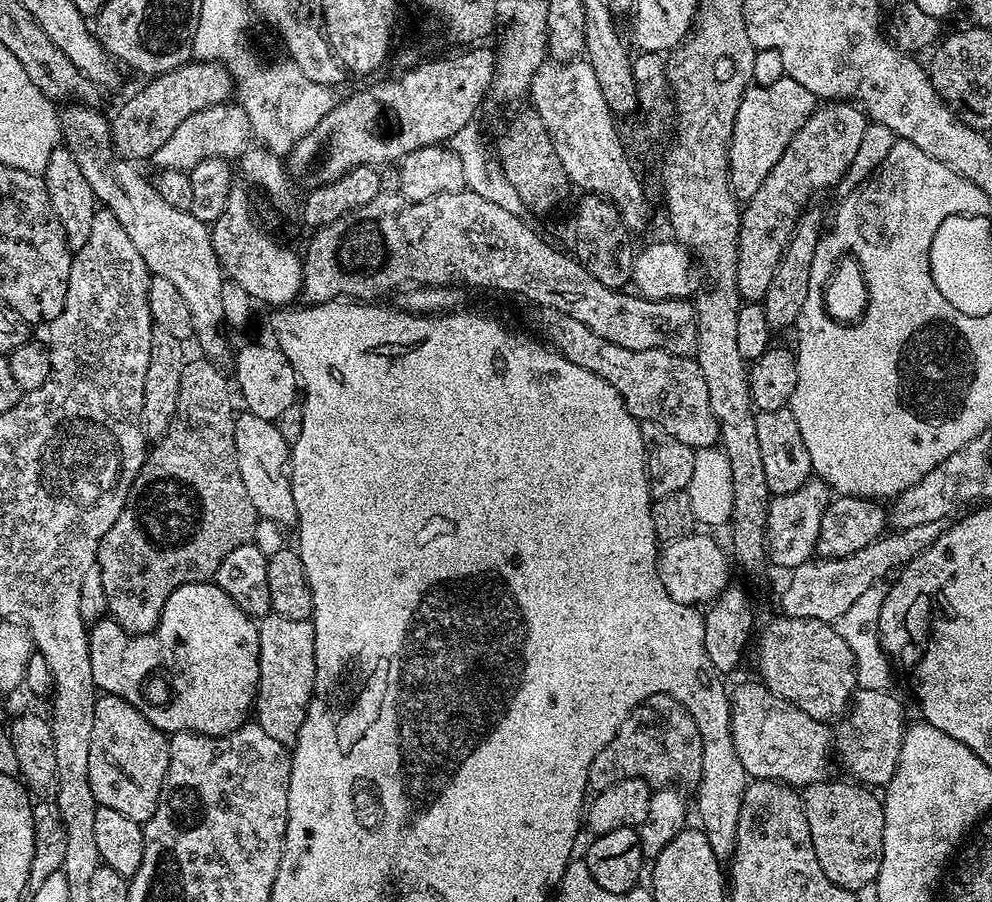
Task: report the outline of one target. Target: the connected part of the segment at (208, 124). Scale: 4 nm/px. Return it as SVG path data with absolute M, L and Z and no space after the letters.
M229 102L210 106L206 110L198 110L174 130L174 134L158 150L154 157L154 164L157 169L162 168L183 168L191 170L198 166L206 158L222 158L229 162L243 157L249 148L253 147L254 135L247 112L239 103Z

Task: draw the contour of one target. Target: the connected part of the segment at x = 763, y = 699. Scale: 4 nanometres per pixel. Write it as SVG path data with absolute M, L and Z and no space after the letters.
M759 682L740 684L736 689L731 689L730 705L732 708L732 745L752 780L776 780L779 784L803 786L829 779L828 760L830 764L834 736L825 721L810 718L810 714L786 702L786 698L778 698L778 694L774 694L767 686Z

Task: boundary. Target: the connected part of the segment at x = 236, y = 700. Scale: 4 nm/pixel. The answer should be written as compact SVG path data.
M215 582L206 584L187 584L178 586L170 598L166 598L166 606L160 615L158 626L152 632L142 636L133 636L122 626L118 626L111 618L101 618L91 625L88 637L90 646L90 666L94 670L94 682L101 693L110 696L121 696L130 706L134 706L148 719L155 728L165 734L174 732L197 732L200 736L225 736L230 734L249 719L256 702L256 688L260 685L260 630L257 621L240 609L238 602L230 598Z

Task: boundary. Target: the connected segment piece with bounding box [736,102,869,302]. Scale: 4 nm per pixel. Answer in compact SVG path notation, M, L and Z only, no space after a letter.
M824 102L790 138L790 146L766 174L762 186L743 205L736 250L736 288L741 299L758 302L784 256L798 218L819 192L835 189L851 168L869 121L859 107L848 102Z

